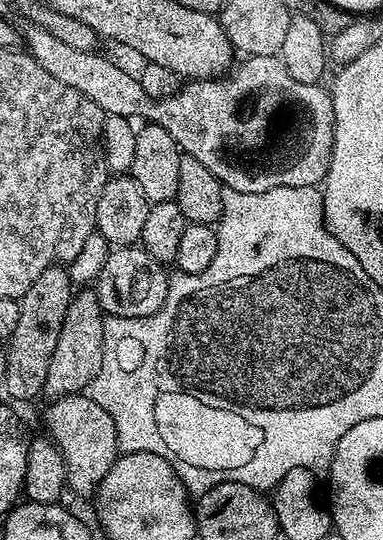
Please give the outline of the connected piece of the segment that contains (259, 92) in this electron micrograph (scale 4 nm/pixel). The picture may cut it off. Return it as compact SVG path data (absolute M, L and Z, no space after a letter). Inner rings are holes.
M32 25L29 32L25 34L25 46L31 54L33 60L37 64L41 64L45 71L54 76L55 79L61 80L61 84L69 84L69 88L77 88L77 92L81 92L81 96L89 96L89 100L93 100L93 104L97 104L97 108L103 110L104 115L116 114L128 120L136 120L135 118L143 118L147 122L156 122L161 128L165 128L165 132L169 132L169 136L173 136L173 140L178 144L180 151L184 155L201 160L201 164L205 164L205 168L209 168L209 172L213 172L213 176L217 176L217 180L223 183L224 187L237 192L269 192L269 188L277 188L278 186L319 186L323 179L327 176L327 169L331 163L331 153L333 152L333 140L335 139L335 113L333 112L333 104L331 103L331 95L324 87L319 84L302 83L293 80L293 76L289 76L289 72L285 68L283 59L270 54L269 56L253 56L252 58L244 57L243 63L232 65L226 74L217 78L197 78L187 80L179 86L177 90L167 98L151 98L148 93L141 88L138 77L134 73L130 74L127 70L122 70L115 62L110 62L107 58L102 58L101 53L94 50L82 51L76 48L69 48L54 36L49 36L49 32L45 32L42 28Z

